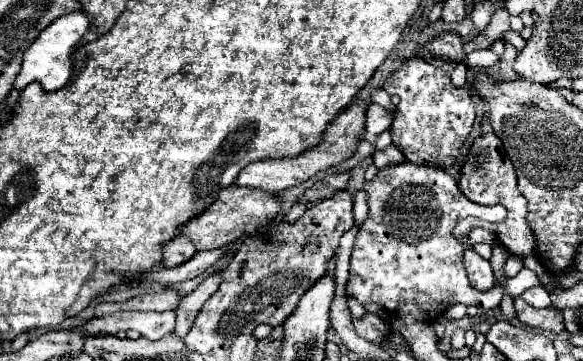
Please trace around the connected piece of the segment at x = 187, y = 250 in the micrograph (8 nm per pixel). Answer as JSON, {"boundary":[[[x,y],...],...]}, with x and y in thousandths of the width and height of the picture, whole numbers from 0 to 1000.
{"boundary":[[[298,659],[278,676],[278,726],[281,737],[305,737],[333,709],[333,676],[322,659]]]}

